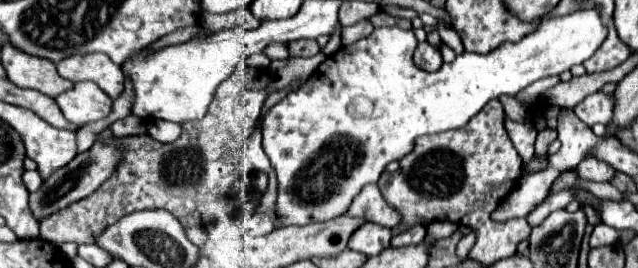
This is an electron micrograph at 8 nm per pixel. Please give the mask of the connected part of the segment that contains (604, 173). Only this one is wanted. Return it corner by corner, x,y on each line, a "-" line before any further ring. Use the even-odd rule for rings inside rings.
586,155
582,163
574,169
580,181
612,181
616,177
616,169
612,169
602,159
596,159
594,155

